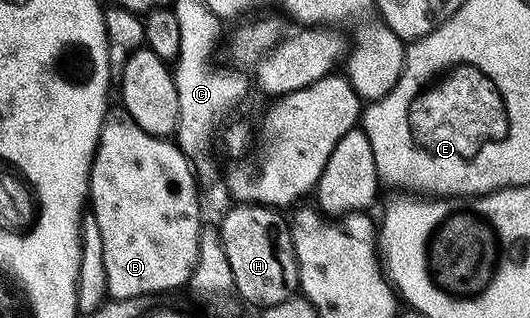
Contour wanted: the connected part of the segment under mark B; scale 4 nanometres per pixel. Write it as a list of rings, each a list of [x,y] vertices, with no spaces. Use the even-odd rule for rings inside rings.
[[[120,106],[112,107],[106,113],[104,126],[101,128],[100,142],[97,146],[96,154],[93,158],[93,164],[90,168],[90,190],[88,199],[92,201],[91,215],[95,222],[99,224],[99,231],[103,242],[103,266],[106,268],[106,288],[108,295],[115,300],[126,300],[136,296],[152,297],[153,292],[173,292],[176,288],[184,289],[192,278],[192,272],[196,268],[197,255],[199,254],[199,242],[203,238],[203,221],[199,214],[201,198],[197,187],[197,177],[192,170],[192,165],[181,149],[177,147],[174,141],[164,137],[157,137],[147,134],[139,126],[124,108]]]

